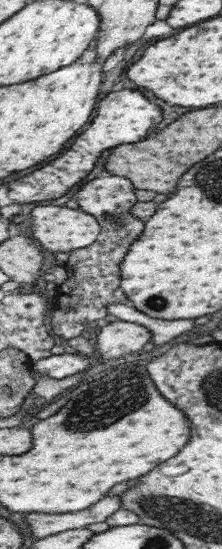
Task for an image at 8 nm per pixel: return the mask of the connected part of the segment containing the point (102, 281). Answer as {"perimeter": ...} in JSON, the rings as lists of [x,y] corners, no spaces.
{"perimeter":[[[101,177],[89,181],[74,197],[79,201],[78,207],[87,213],[92,213],[100,221],[101,231],[99,241],[84,249],[70,253],[65,264],[68,275],[62,285],[57,288],[56,307],[53,309],[51,321],[52,332],[66,341],[79,337],[83,331],[89,330],[89,325],[98,319],[109,320],[109,305],[124,303],[129,299],[121,289],[121,263],[125,261],[131,245],[141,237],[145,229],[145,221],[135,217],[131,209],[137,205],[135,185],[127,177]]]}

